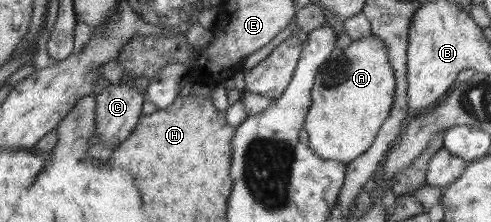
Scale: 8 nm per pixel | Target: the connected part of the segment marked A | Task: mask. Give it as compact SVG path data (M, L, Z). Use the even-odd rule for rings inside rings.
M372 34L352 41L345 48L336 48L334 54L319 66L311 90L312 104L303 125L309 134L309 147L322 160L335 160L344 165L366 152L392 110L395 84L395 72L389 63L388 51L381 38Z

